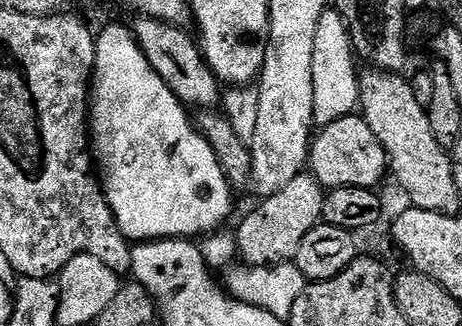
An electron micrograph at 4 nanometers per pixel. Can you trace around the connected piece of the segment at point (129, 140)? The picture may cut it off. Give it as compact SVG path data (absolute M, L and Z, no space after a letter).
M107 27L102 32L98 32L95 40L95 69L93 72L93 86L89 91L89 139L93 144L93 159L97 164L97 174L101 180L103 191L107 195L107 200L111 206L113 217L121 229L121 233L129 241L154 241L157 239L185 239L190 240L191 235L206 237L218 232L219 227L227 219L227 214L231 211L231 194L233 188L231 182L225 177L221 165L217 161L217 155L209 145L209 141L201 134L194 122L187 120L188 108L179 100L176 95L157 77L153 65L145 57L145 53L139 48L139 43L135 40L132 30L125 27Z

